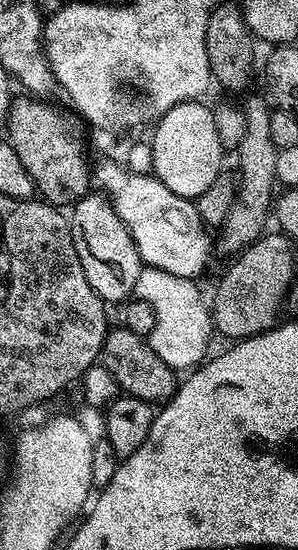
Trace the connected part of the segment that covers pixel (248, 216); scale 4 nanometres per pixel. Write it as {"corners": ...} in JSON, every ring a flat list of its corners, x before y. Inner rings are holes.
{"corners":[[263,95,252,96,248,101,243,101,242,111,244,113,244,133,240,145,234,149,236,156,236,168,240,176,236,180,236,193,230,206,230,214,220,223,218,235,215,237,214,248,227,258,235,257,237,254,249,248,255,240,265,235,264,223,270,220,270,209,274,204,274,191,277,187,275,176,275,158,278,149,270,136,270,118,273,109,269,101]]}

